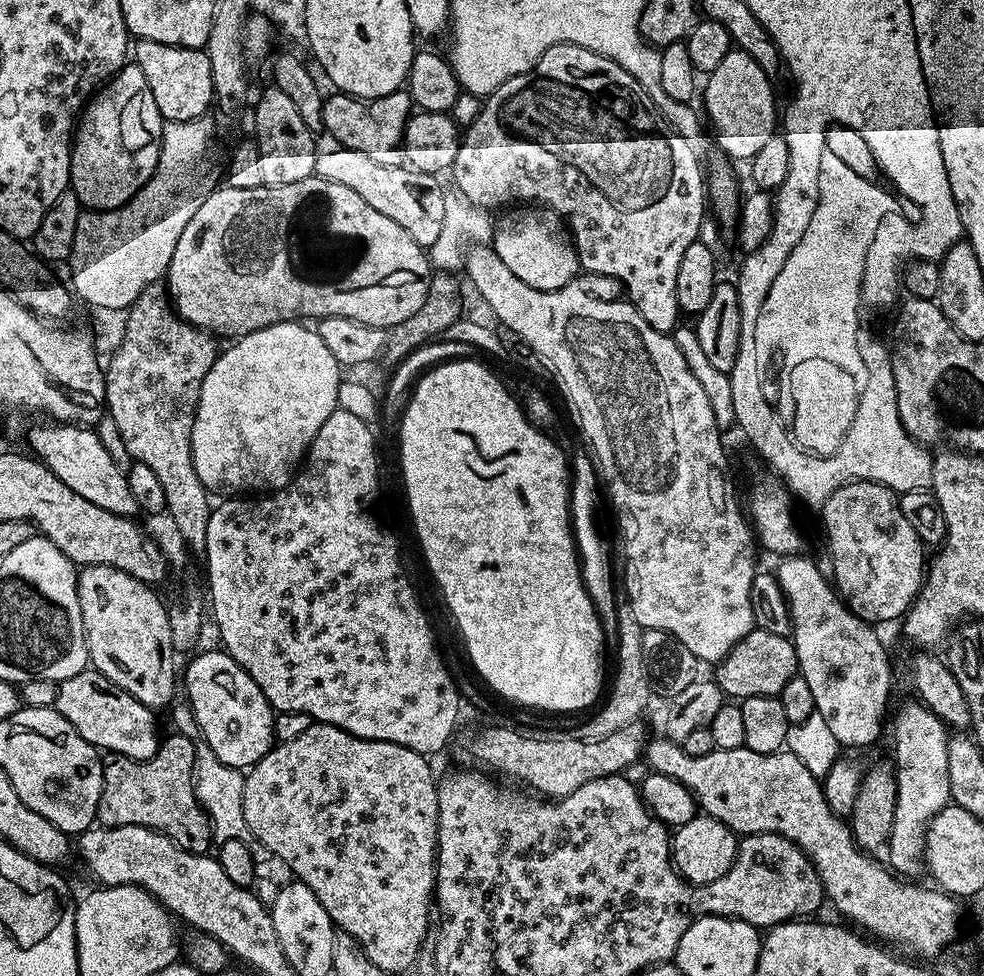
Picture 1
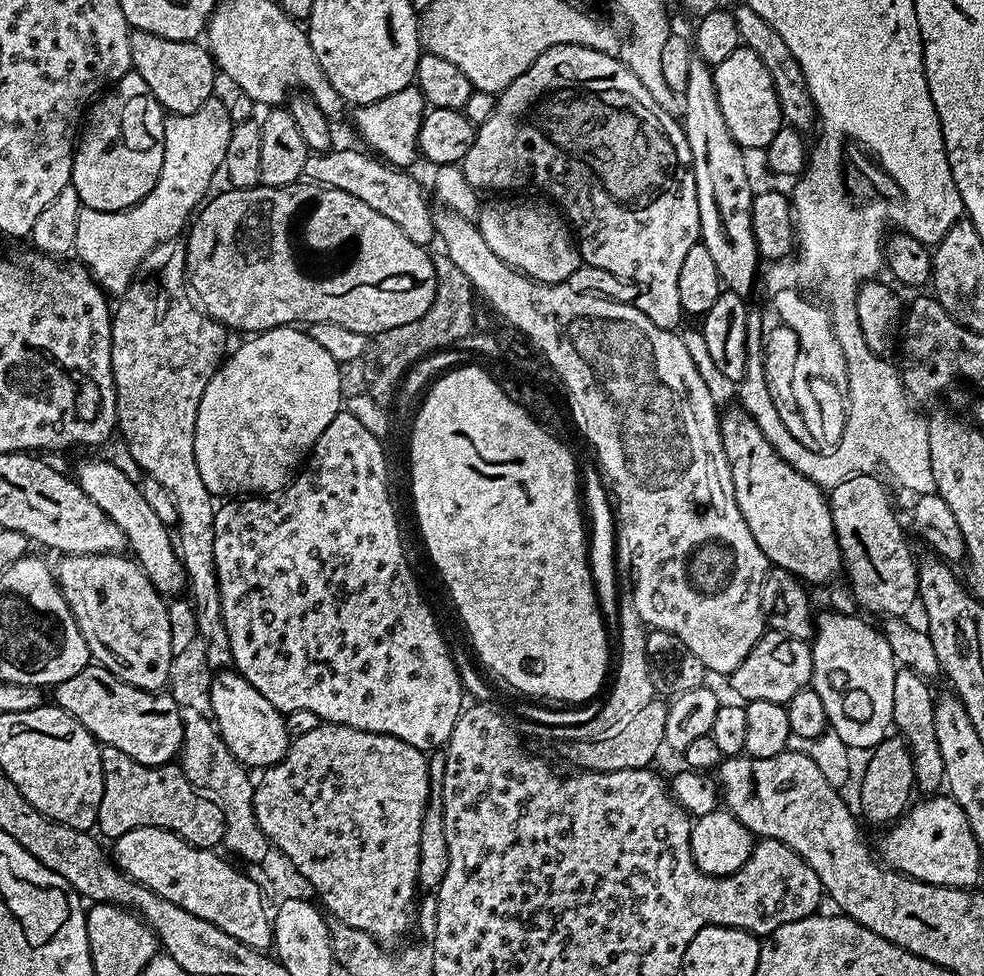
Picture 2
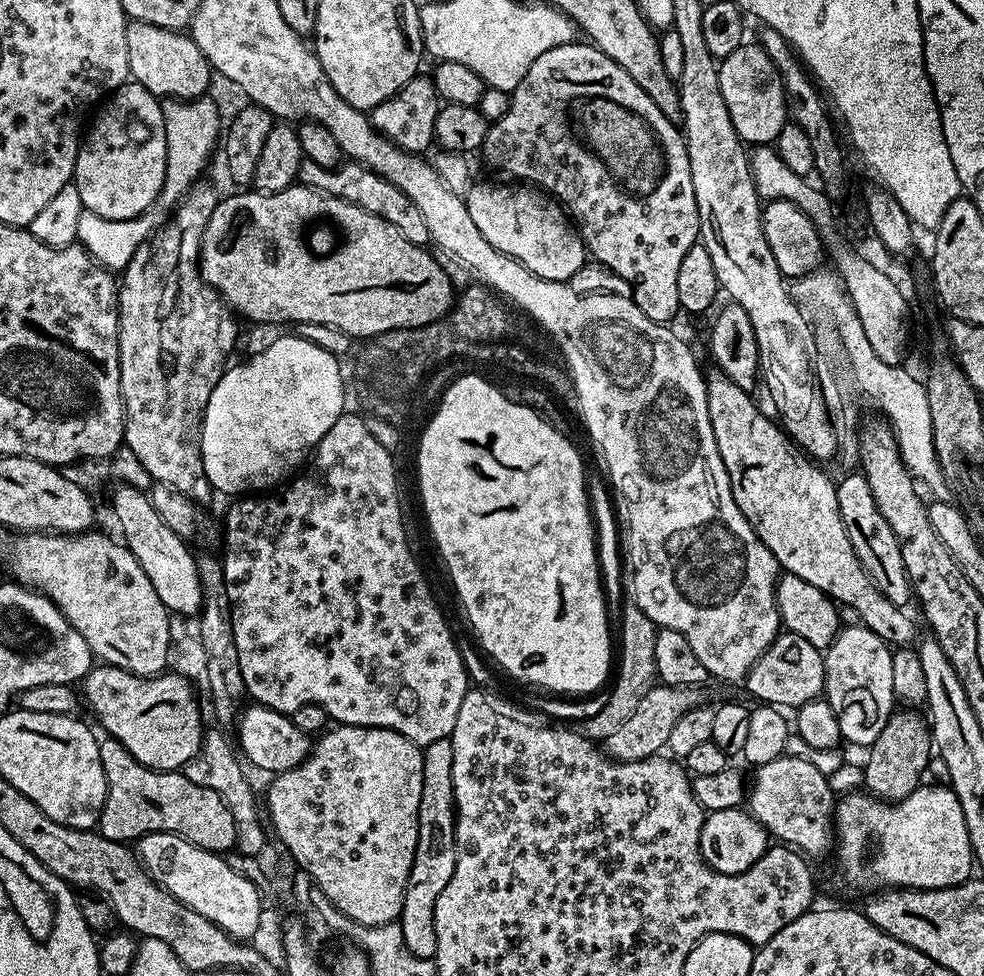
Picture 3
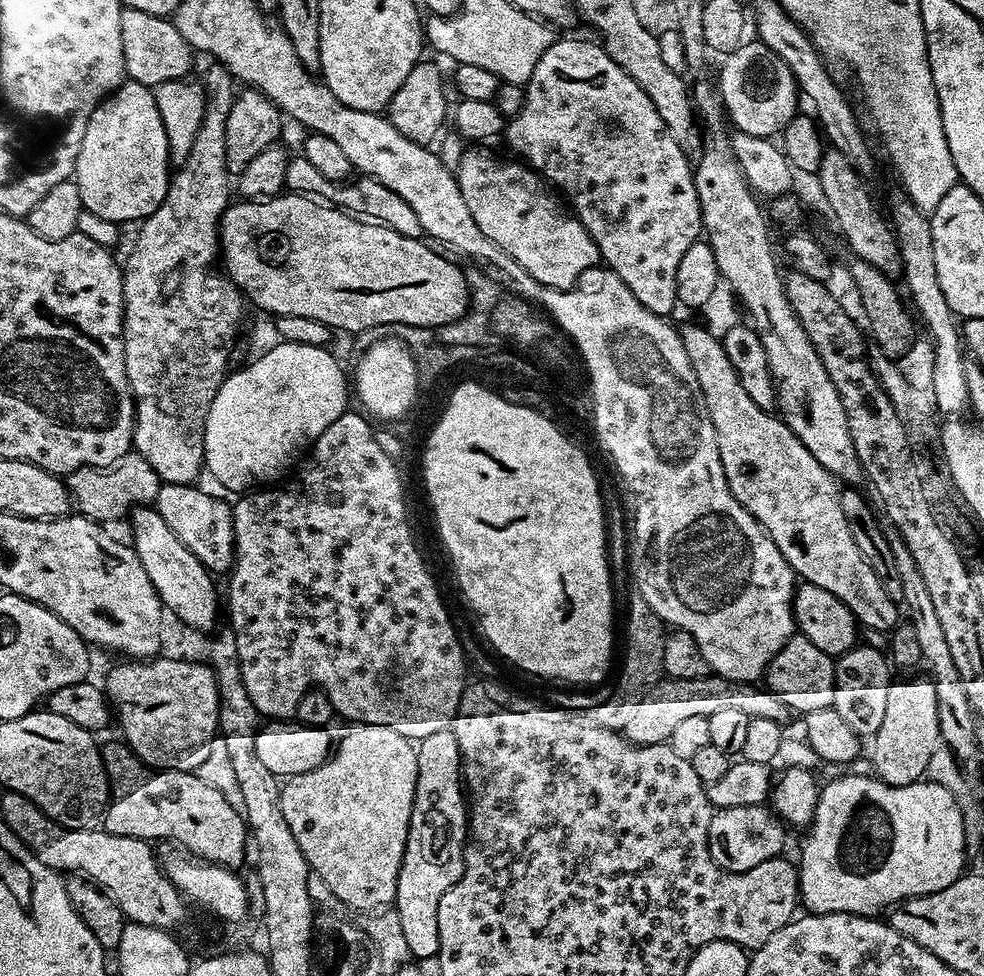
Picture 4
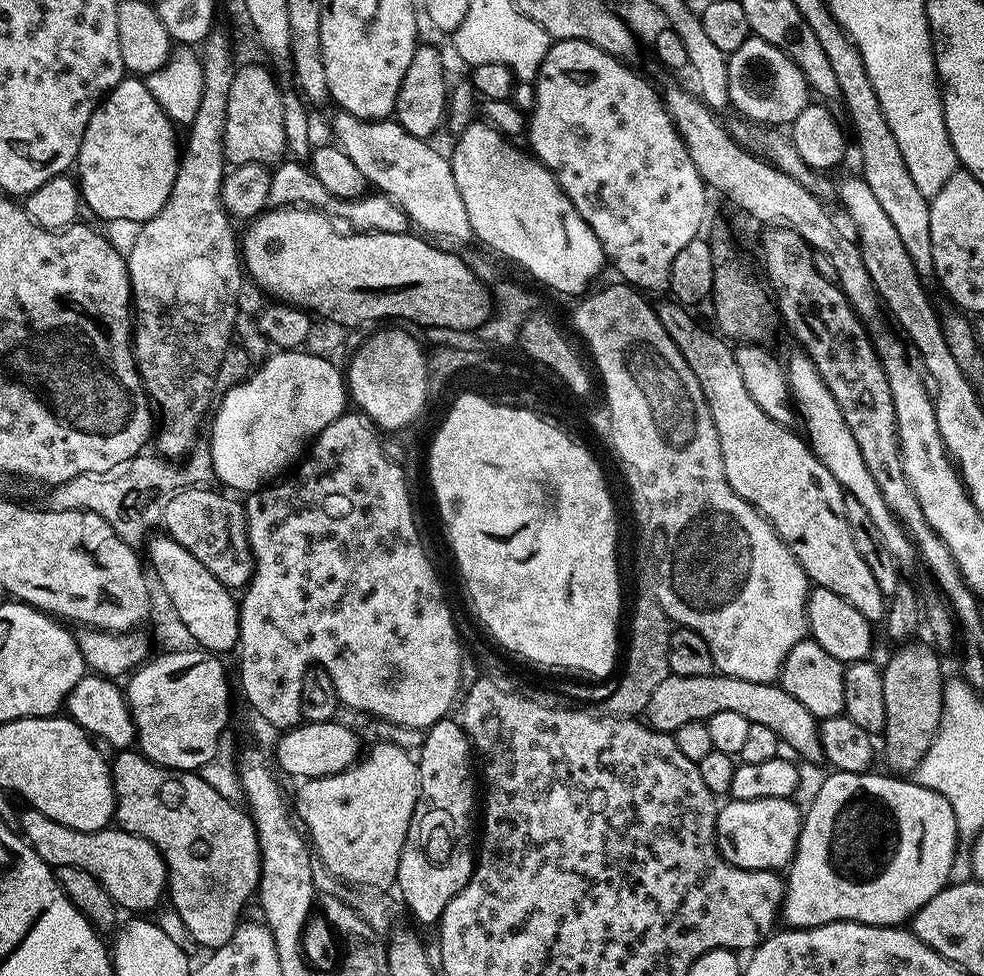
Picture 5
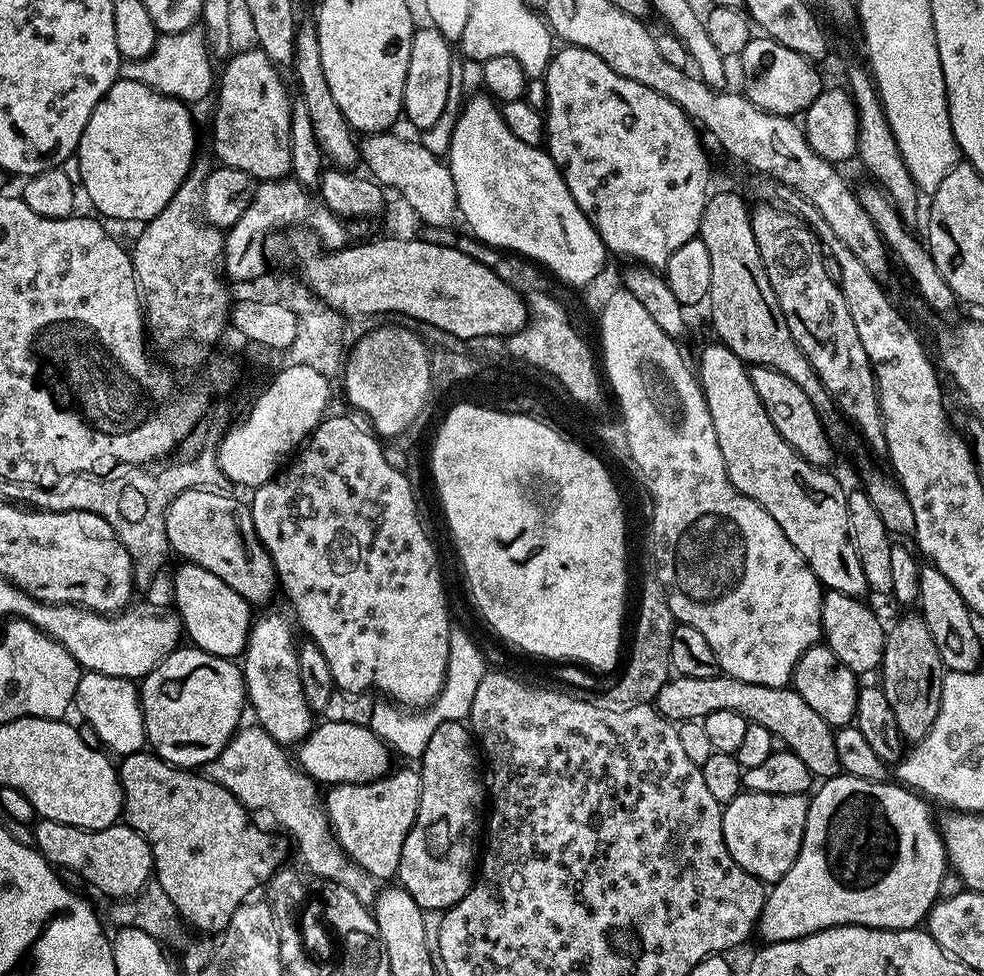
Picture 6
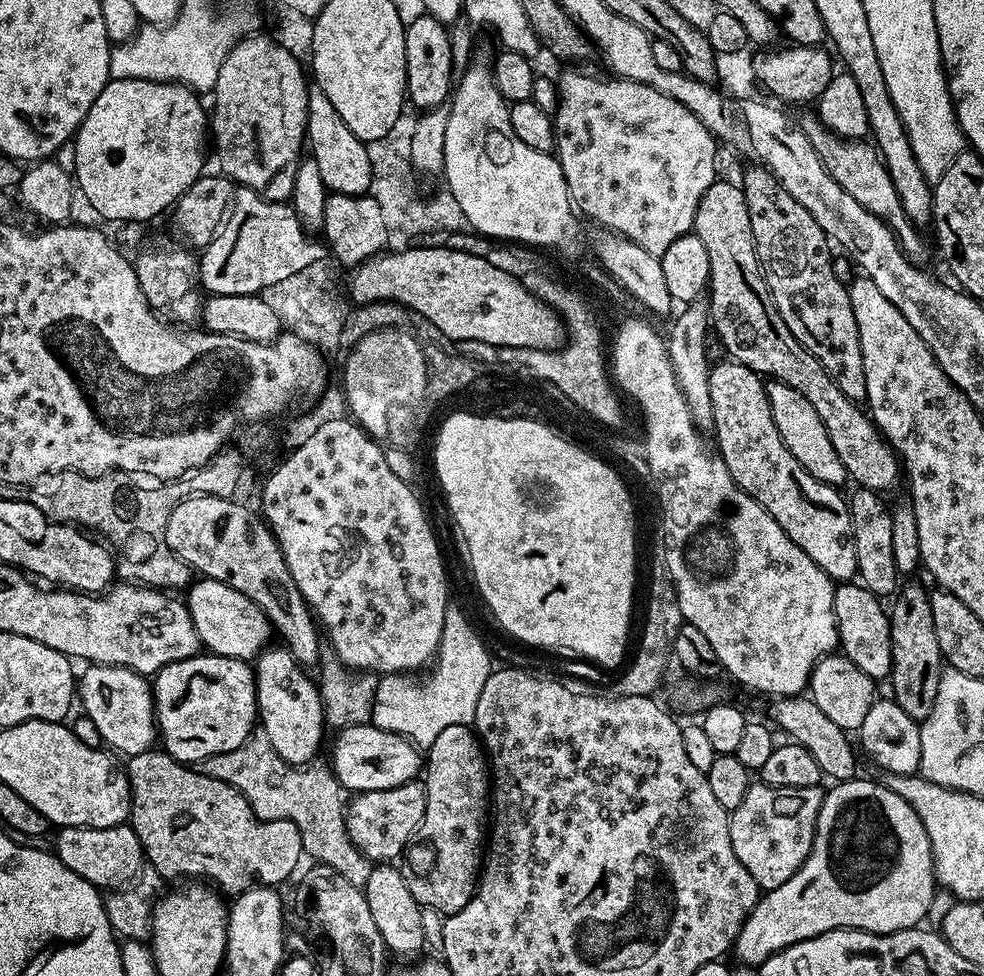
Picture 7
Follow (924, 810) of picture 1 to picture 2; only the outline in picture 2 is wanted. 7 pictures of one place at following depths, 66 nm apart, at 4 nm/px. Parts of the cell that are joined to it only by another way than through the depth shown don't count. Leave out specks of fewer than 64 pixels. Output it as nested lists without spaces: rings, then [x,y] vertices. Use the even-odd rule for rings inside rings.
[[[897,667],[894,678],[894,714],[892,723],[895,731],[903,737],[912,753],[914,778],[917,789],[924,794],[935,793],[943,785],[944,767],[942,754],[938,750],[937,735],[934,731],[935,699],[927,685],[927,679],[910,668]]]

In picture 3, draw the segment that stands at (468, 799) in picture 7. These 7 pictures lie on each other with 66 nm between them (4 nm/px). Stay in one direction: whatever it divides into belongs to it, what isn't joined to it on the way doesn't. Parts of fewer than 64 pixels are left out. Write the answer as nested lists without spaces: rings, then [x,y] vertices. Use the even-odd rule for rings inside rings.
[[[451,739],[435,740],[423,749],[424,760],[420,764],[420,805],[418,806],[418,846],[414,854],[414,862],[410,870],[410,878],[404,895],[404,905],[400,911],[398,923],[411,954],[420,959],[431,960],[436,955],[438,934],[434,930],[434,906],[438,902],[438,894],[446,890],[446,882],[450,882],[450,874],[454,874],[456,865],[456,803],[454,802],[454,782],[452,767],[454,766],[454,750]]]

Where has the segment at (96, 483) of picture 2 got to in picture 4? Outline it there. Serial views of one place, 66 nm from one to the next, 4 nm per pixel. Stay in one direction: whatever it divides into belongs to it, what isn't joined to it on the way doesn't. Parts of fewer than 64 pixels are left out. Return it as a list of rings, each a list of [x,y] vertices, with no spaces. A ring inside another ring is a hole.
[[[155,507],[133,508],[130,513],[131,520],[131,547],[136,549],[136,557],[142,562],[142,570],[146,570],[146,574],[150,574],[150,582],[154,582],[154,590],[160,595],[160,603],[167,611],[177,615],[187,626],[208,630],[208,627],[216,620],[216,588],[212,585],[213,573],[204,568],[202,562],[198,562],[198,558],[194,558],[194,554],[190,554],[190,550],[186,550],[186,546],[182,546],[182,542],[178,542],[178,538],[170,530],[170,526],[166,526],[166,522],[162,522],[162,518],[156,513]]]

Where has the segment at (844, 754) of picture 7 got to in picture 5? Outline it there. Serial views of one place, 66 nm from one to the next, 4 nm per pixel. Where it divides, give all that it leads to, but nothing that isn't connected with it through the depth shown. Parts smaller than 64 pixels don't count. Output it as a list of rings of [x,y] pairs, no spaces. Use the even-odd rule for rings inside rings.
[[[711,672],[709,676],[686,678],[669,674],[662,683],[654,689],[646,709],[647,723],[660,732],[676,733],[686,722],[707,722],[714,714],[722,710],[731,710],[733,714],[742,714],[750,723],[766,726],[774,730],[781,745],[789,753],[795,754],[801,761],[808,764],[825,763],[822,742],[820,741],[820,725],[814,714],[794,698],[794,694],[786,694],[779,683],[750,682],[746,678],[725,676],[723,672]]]

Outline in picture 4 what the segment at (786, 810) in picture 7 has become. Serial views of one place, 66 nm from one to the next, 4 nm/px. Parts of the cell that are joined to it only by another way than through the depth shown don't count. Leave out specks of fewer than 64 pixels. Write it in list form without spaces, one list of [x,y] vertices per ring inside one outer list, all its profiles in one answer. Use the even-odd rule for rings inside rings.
[[[764,804],[721,808],[713,811],[708,831],[710,858],[727,872],[754,870],[754,866],[762,866],[762,862],[777,859],[783,853],[784,831],[784,821]]]

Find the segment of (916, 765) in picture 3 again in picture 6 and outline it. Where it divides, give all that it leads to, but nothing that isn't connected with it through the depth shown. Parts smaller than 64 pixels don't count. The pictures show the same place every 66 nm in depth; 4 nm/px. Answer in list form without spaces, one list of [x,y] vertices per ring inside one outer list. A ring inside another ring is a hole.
[[[919,613],[904,615],[896,625],[887,629],[885,637],[880,687],[894,711],[895,721],[905,741],[916,744],[930,726],[934,726],[934,718],[938,718],[938,702],[942,698],[942,678],[946,669],[938,654],[938,646],[934,646],[934,638],[930,638],[930,630]]]

